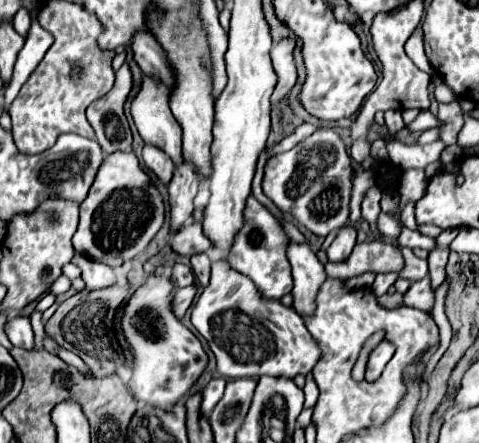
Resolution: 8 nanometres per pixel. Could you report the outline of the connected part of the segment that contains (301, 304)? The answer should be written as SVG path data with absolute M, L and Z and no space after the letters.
M291 243L291 247L287 249L287 257L295 281L295 287L291 291L293 309L297 315L307 317L311 315L311 311L315 311L315 297L321 285L325 283L327 275L323 265L317 261L317 255L309 249L309 245Z

